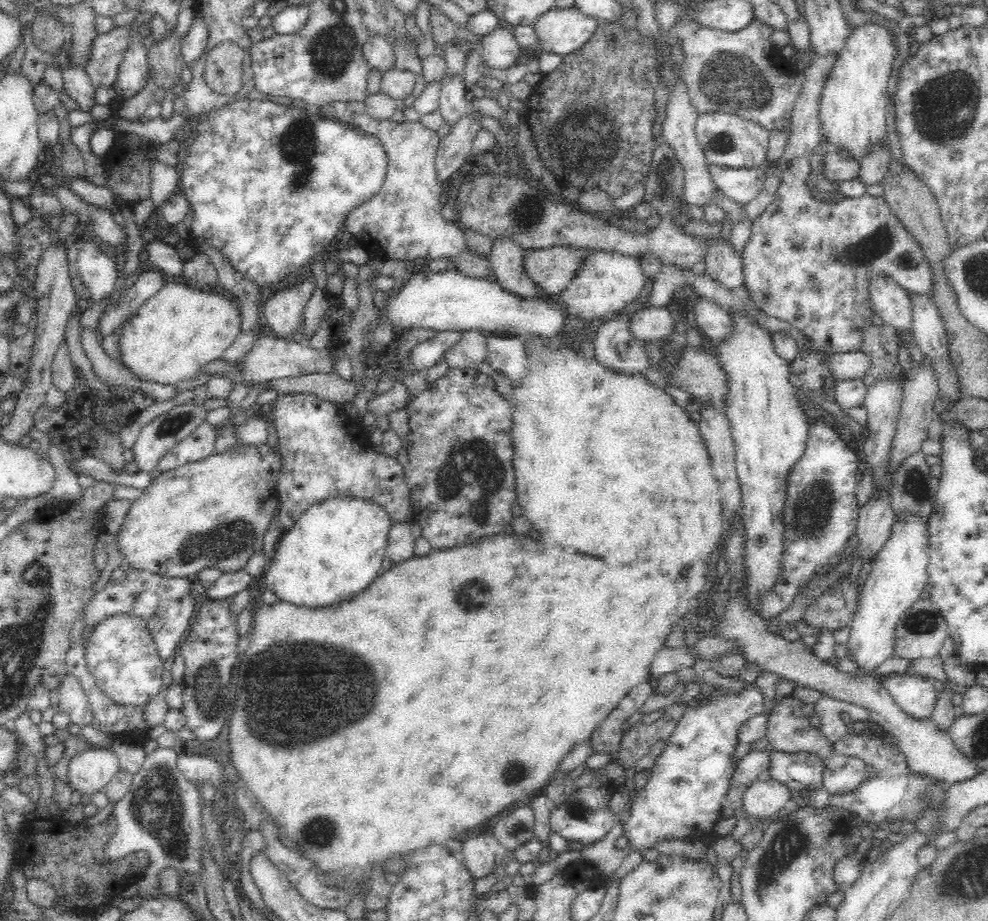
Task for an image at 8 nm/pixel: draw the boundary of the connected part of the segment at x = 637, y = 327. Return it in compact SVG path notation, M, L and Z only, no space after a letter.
M671 306L647 307L630 318L630 331L637 340L660 341L668 340L676 332L677 320Z

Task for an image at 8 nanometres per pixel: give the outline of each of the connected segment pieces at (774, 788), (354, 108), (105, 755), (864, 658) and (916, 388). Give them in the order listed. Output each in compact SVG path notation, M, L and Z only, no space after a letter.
M764 776L748 785L742 803L753 818L770 820L792 801L792 792L778 780Z
M361 100L336 101L325 104L319 110L322 115L348 121L348 123L362 129L362 132L369 132L377 136L386 147L388 174L386 174L384 184L382 184L382 190L373 199L360 204L358 208L350 212L343 224L346 226L346 231L352 234L358 244L370 255L370 258L400 260L400 262L406 263L407 261L425 261L451 256L459 264L454 270L460 270L469 276L491 278L489 260L470 252L466 245L464 232L456 226L455 222L444 220L440 213L443 207L438 199L442 188L438 184L435 171L435 156L441 138L438 137L436 131L426 128L420 121L408 122L404 120L403 122L396 122L392 119L374 119L366 112L365 102Z
M89 749L73 754L68 762L68 785L83 796L104 791L110 780L120 772L116 753L112 750Z
M905 512L895 515L892 528L882 550L876 554L872 570L860 590L859 602L854 610L851 630L848 638L848 655L852 655L861 670L873 671L885 660L892 658L892 645L895 624L905 610L914 602L920 600L920 594L925 590L928 580L929 564L929 519L915 512Z
M922 360L920 366L915 368L912 373L908 373L908 376L908 382L902 386L901 411L898 417L896 436L894 436L892 450L890 450L890 469L892 469L892 472L895 471L900 461L904 460L904 457L921 448L922 443L928 436L931 422L935 422L937 419L933 407L939 396L934 373L931 372L930 367Z

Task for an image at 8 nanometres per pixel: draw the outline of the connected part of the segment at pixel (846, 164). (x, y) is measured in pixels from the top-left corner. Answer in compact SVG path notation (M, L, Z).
M840 148L827 152L824 155L823 163L824 176L833 182L852 180L858 177L862 170L860 159Z

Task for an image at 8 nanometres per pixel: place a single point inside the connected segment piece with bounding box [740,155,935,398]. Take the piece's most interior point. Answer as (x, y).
(806, 262)

